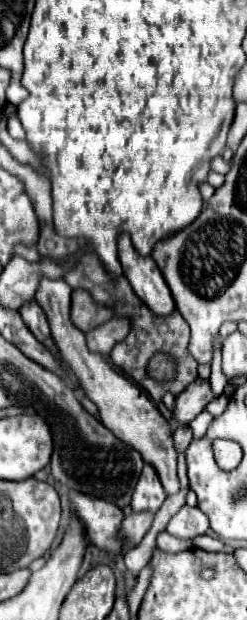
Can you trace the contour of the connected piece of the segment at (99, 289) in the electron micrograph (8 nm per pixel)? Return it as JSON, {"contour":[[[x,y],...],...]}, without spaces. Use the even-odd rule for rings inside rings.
{"contour":[[[85,250],[85,254],[79,256],[79,262],[75,264],[75,268],[71,268],[65,274],[65,282],[73,290],[83,288],[83,290],[91,292],[93,298],[99,304],[107,304],[107,306],[115,308],[115,316],[125,316],[125,318],[131,320],[131,332],[129,332],[129,336],[123,342],[119,342],[119,346],[115,346],[111,350],[111,362],[117,368],[121,368],[127,376],[131,376],[139,386],[143,386],[155,402],[161,402],[161,398],[163,398],[165,392],[171,392],[173,396],[179,396],[187,388],[187,384],[191,384],[197,378],[197,362],[187,352],[189,326],[187,326],[187,322],[183,320],[183,316],[177,310],[173,314],[169,314],[169,316],[151,314],[151,310],[135,296],[135,292],[129,286],[127,278],[119,276],[117,282],[113,282],[111,276],[107,274],[105,266],[101,264],[99,256],[95,252],[89,252],[89,250]],[[157,352],[165,352],[165,354],[169,354],[177,362],[175,380],[171,380],[171,382],[157,382],[157,380],[149,378],[149,374],[147,374],[147,362]]]}

